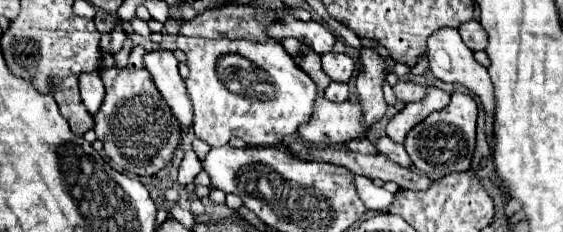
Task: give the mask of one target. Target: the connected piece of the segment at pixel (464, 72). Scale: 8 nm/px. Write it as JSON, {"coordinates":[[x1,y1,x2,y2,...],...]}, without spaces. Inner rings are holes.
{"coordinates":[[441,28,435,36,429,38,429,54,427,54,428,69,433,72,435,78,443,80,443,82,451,82,451,84,461,84,467,90,471,90,473,94,477,94,481,98,481,104,485,108,485,116,487,116,487,142,493,150,493,120,495,120,495,96,493,96,493,84,491,84,491,76,487,72,487,68,483,68,475,58,473,52,465,46,465,42,461,40,459,32,453,28]]}

